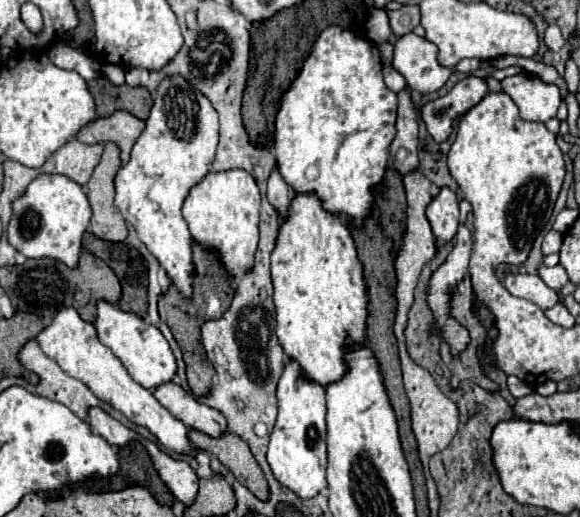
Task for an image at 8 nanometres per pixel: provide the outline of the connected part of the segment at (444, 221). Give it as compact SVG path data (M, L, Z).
M442 188L440 194L426 208L426 218L432 226L432 234L438 246L450 242L456 236L458 216L460 212L458 212L456 194L450 188Z

